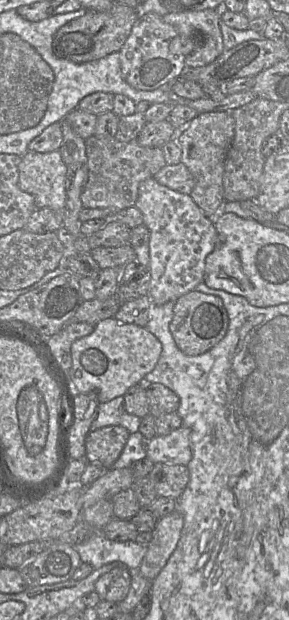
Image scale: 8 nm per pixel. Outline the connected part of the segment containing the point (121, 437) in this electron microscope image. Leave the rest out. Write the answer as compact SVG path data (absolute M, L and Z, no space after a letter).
M108 425L90 431L85 439L85 457L88 463L113 467L127 443L130 433L120 425Z

